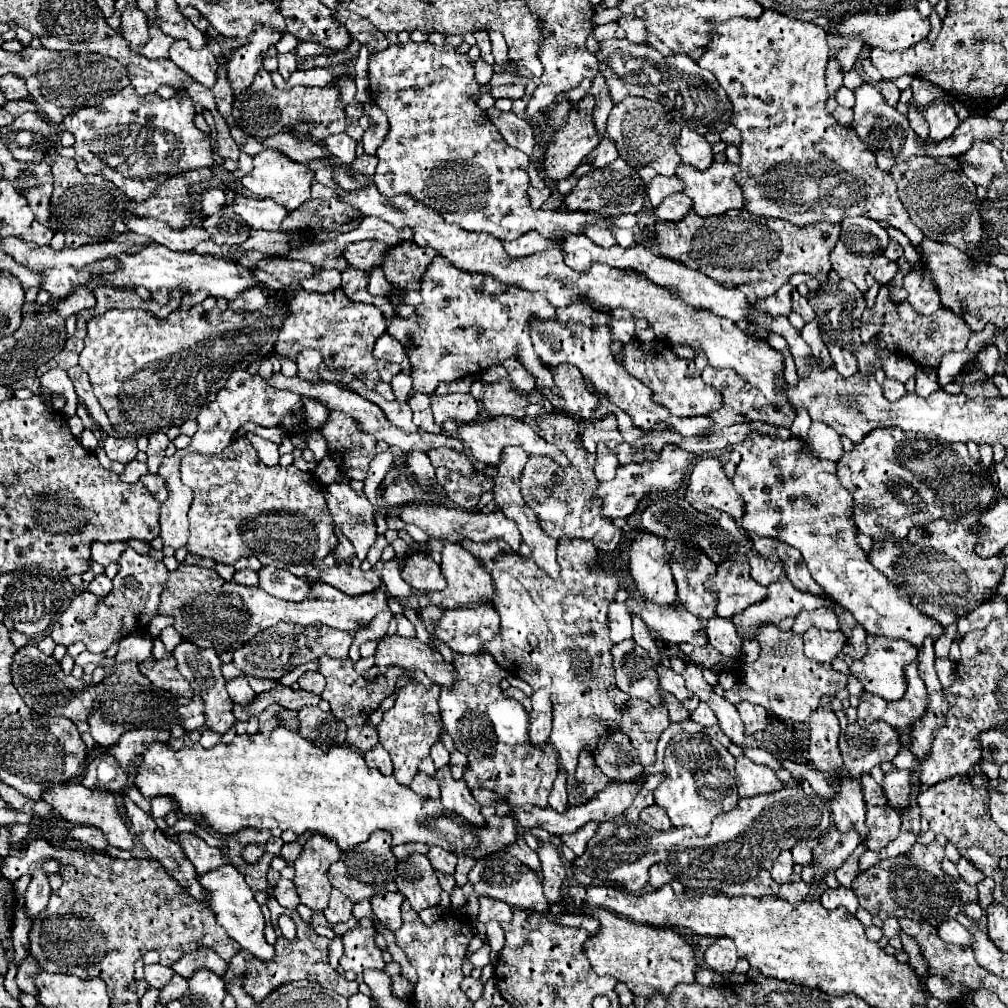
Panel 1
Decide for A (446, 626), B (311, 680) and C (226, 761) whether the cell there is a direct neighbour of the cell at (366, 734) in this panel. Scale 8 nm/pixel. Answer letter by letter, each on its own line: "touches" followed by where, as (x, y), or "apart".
A: apart
B: apart
C: touches (354, 748)

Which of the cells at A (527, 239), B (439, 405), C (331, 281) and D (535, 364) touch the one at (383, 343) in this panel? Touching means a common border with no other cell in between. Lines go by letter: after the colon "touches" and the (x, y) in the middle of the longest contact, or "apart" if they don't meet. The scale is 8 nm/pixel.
A: apart
B: apart
C: apart
D: touches (404, 349)

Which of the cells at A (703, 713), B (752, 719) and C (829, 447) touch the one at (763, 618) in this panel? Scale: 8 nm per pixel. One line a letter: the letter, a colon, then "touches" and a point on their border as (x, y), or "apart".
A: apart
B: apart
C: apart

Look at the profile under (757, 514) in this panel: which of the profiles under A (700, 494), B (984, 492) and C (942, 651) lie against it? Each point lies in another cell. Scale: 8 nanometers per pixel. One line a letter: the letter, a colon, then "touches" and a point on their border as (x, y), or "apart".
A: touches (740, 497)
B: touches (845, 488)
C: touches (941, 636)

